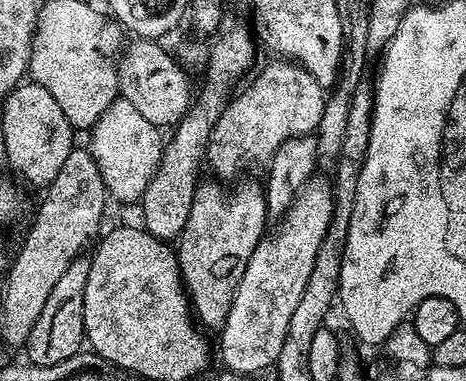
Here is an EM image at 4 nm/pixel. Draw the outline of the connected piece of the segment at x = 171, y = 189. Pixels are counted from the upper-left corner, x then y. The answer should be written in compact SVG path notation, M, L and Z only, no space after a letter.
M236 25L229 33L221 32L215 38L216 42L211 42L209 63L202 74L204 86L201 89L199 86L185 117L171 130L172 138L169 136L165 140L164 155L160 160L160 166L156 168L156 174L150 179L143 197L138 202L140 213L144 216L142 228L150 235L157 237L159 241L175 242L186 227L186 219L190 219L190 203L194 203L198 184L196 176L200 173L200 165L202 169L208 140L214 131L214 123L218 123L222 111L228 106L237 88L235 87L236 80L251 67L252 60L256 57L257 42L253 34L247 28L245 29Z

